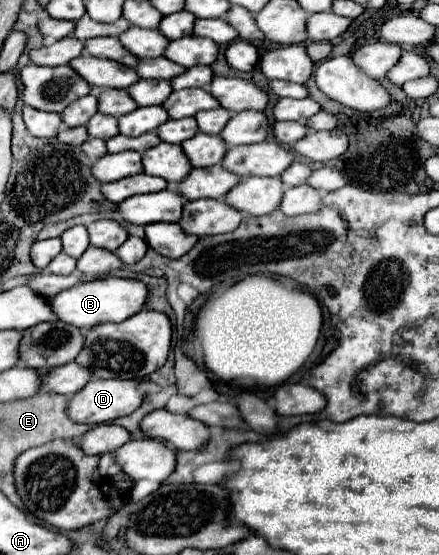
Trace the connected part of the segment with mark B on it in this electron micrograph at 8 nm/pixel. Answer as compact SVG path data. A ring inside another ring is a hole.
M104 277L90 283L80 283L78 287L70 287L68 291L60 291L50 299L50 305L60 321L72 323L78 329L92 329L102 323L118 323L136 313L140 313L146 305L148 289L140 279L116 279Z

